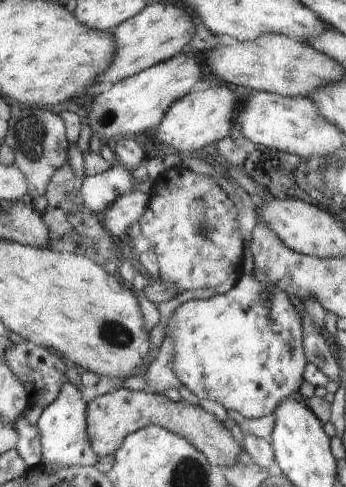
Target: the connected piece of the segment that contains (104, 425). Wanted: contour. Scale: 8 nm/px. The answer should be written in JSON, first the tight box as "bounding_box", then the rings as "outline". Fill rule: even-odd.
{"bounding_box":[89,388,245,465],"outline":[[[120,388],[99,395],[89,403],[89,440],[99,458],[117,452],[124,444],[126,436],[146,426],[167,429],[170,433],[185,437],[186,441],[201,450],[214,465],[236,465],[236,457],[245,451],[234,441],[224,422],[218,421],[200,406],[191,405],[184,400],[173,402],[165,395]]]}

